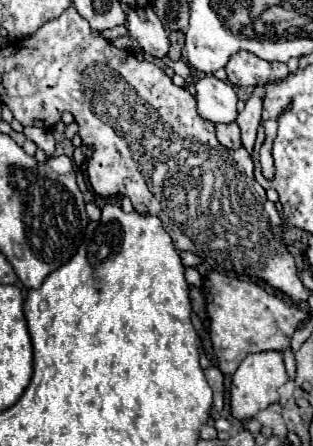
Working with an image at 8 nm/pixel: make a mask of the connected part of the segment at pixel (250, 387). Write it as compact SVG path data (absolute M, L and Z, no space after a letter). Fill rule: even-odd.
M267 350L267 352L257 352L249 354L237 372L233 374L231 382L231 416L237 420L247 420L255 416L259 410L267 408L273 402L279 402L279 386L287 382L287 372L283 364L283 354L277 350Z

